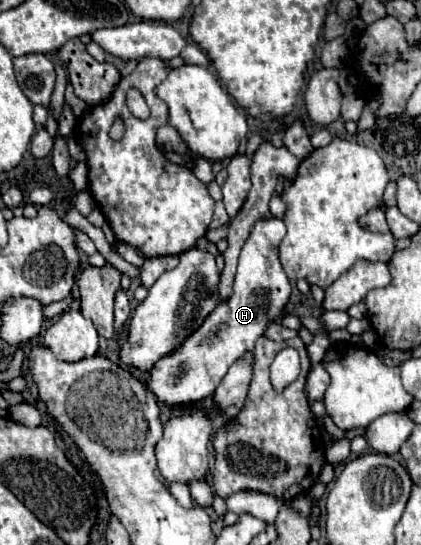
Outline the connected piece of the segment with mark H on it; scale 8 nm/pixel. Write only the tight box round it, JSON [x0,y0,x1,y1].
[147,218,291,404]

